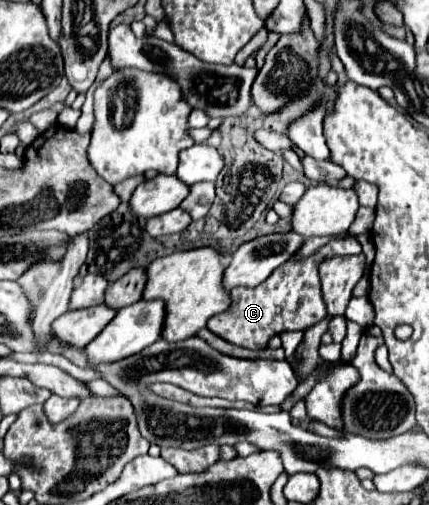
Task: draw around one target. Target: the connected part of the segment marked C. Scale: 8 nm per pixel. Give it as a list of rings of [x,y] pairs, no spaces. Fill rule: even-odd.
[[[348,237],[348,239],[330,241],[328,245],[320,247],[314,255],[306,259],[290,259],[284,265],[280,265],[280,269],[276,269],[258,287],[232,289],[230,291],[232,305],[228,313],[220,313],[212,317],[206,327],[218,337],[222,337],[224,341],[246,349],[266,349],[268,341],[274,335],[280,335],[284,331],[306,331],[328,315],[322,299],[322,289],[320,289],[318,265],[328,257],[358,255],[358,253],[362,253],[360,243],[354,237]]]

